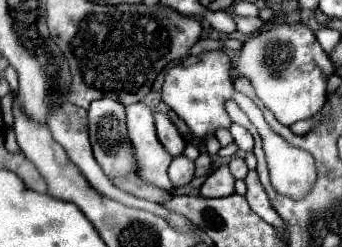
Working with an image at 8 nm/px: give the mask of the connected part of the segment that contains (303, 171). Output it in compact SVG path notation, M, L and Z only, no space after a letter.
M240 93L240 97L238 97L236 101L238 101L238 105L242 107L242 111L248 115L248 119L254 123L254 127L258 129L258 133L260 133L260 137L262 137L262 141L264 141L264 153L266 153L266 161L268 161L270 179L272 179L274 189L276 189L278 193L282 193L282 195L288 195L288 197L296 197L296 199L304 197L304 195L312 189L312 185L314 185L314 181L316 181L316 165L314 165L314 161L312 161L312 155L310 155L310 153L304 153L302 149L296 149L296 147L288 145L280 135L276 135L276 133L268 127L268 123L264 121L264 117L254 117L254 101L252 101L250 97L246 97L244 93Z

